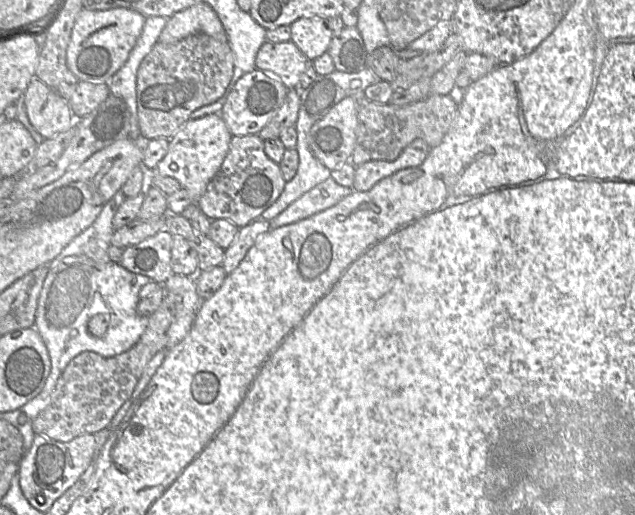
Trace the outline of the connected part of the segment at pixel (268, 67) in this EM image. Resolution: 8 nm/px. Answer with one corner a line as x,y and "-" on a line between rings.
291,40
266,41
256,55
255,65
257,69
280,80
288,89
298,89
307,61
307,57

